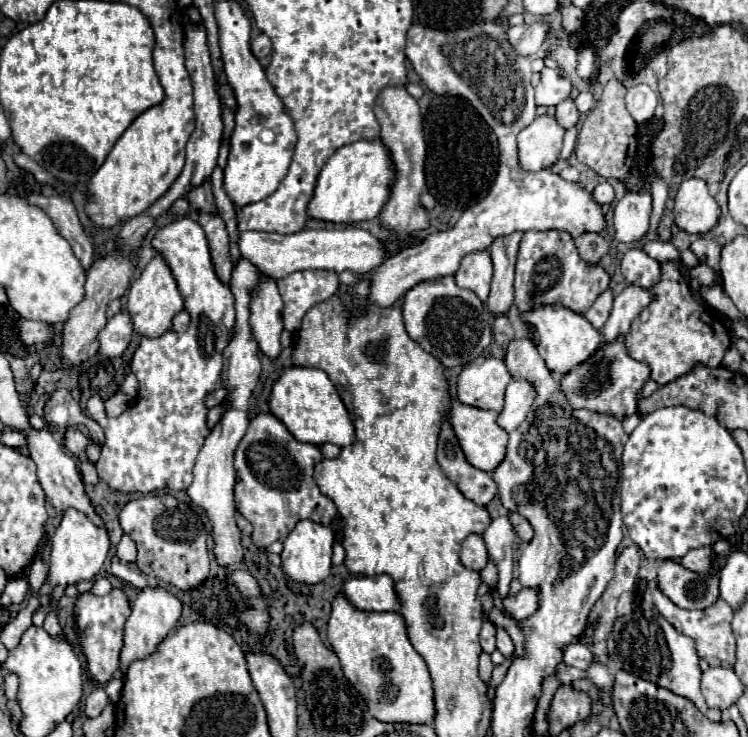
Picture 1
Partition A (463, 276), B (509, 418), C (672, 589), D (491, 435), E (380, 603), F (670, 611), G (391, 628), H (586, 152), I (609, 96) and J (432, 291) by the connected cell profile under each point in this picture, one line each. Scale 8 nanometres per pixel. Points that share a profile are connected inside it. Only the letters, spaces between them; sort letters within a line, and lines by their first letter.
A
B
C
D
E
F
G
H I
J

